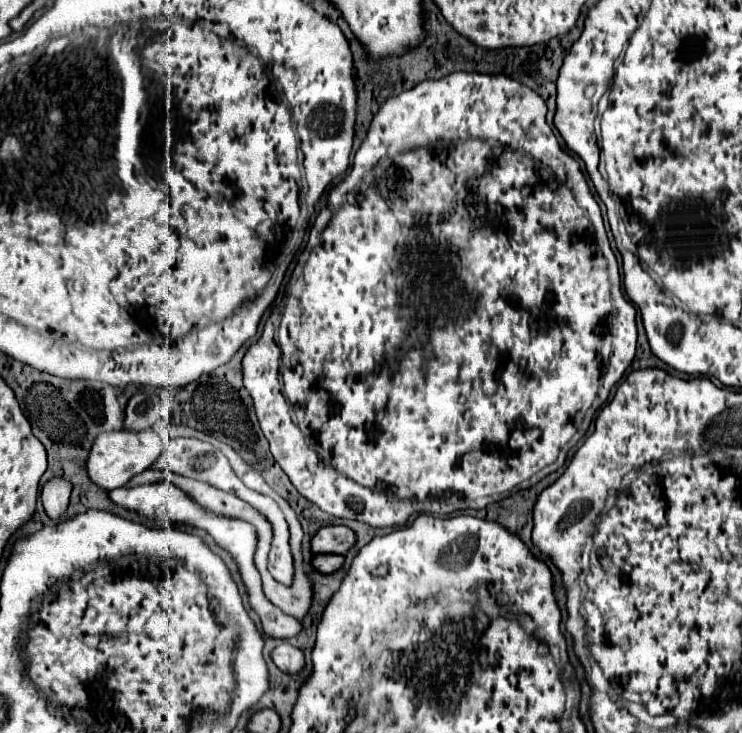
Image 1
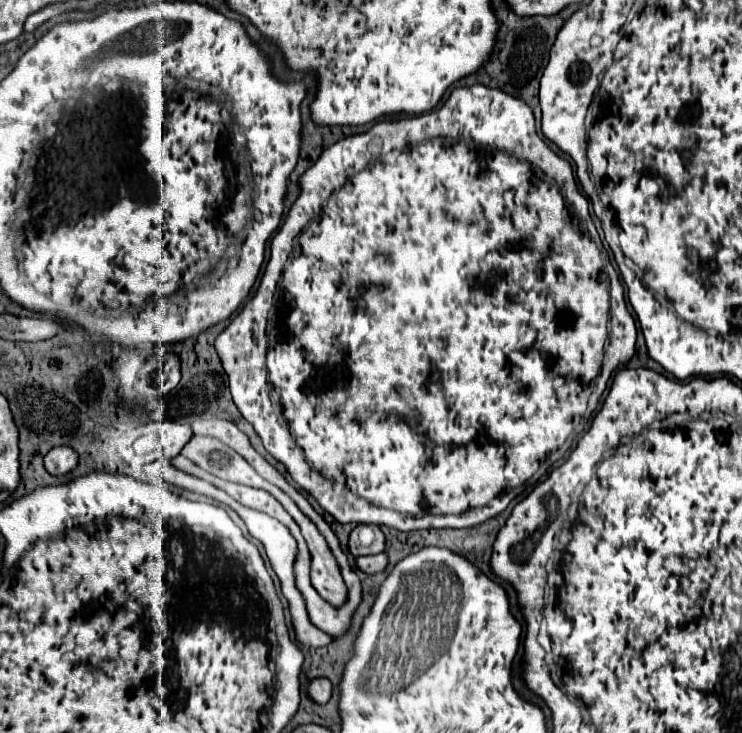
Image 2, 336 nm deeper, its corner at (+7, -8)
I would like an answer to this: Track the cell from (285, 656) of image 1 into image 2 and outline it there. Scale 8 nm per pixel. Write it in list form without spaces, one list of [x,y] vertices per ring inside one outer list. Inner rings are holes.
[[[317,678],[309,684],[309,696],[319,702],[319,704],[327,704],[331,698],[331,682],[327,678]]]

